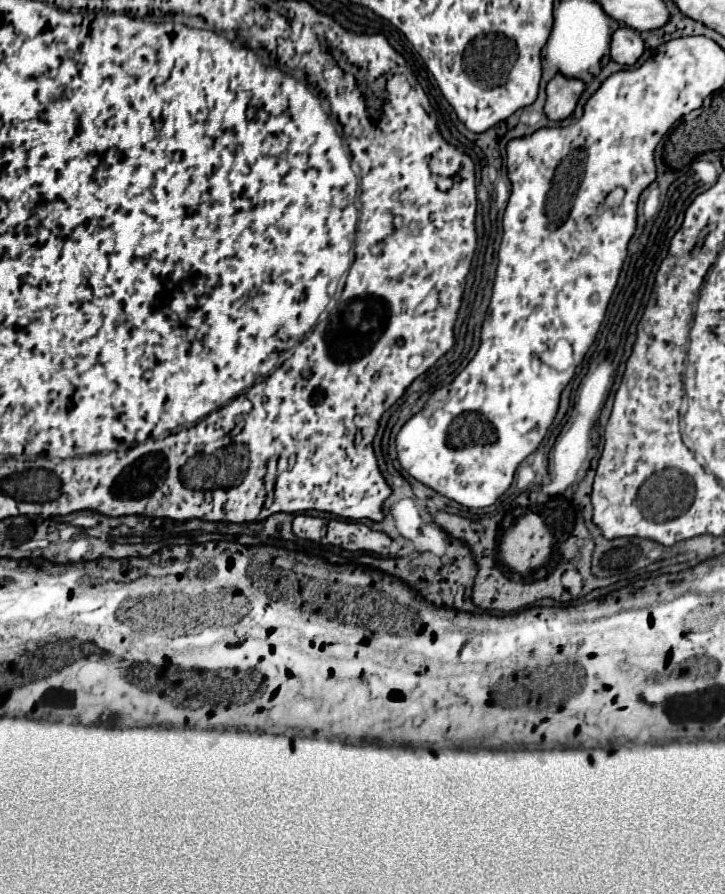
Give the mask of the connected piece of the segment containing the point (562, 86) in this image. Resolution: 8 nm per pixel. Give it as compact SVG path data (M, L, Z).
M557 74L549 84L547 84L547 102L545 102L545 116L549 120L565 120L569 118L575 108L577 100L585 92L585 82L581 80L571 80L561 74Z

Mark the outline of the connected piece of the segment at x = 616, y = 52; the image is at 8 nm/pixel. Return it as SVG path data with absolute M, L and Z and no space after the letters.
M619 28L611 36L611 58L623 66L633 66L641 58L643 50L643 40L633 28Z

